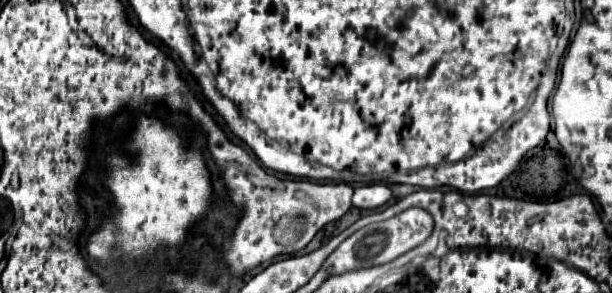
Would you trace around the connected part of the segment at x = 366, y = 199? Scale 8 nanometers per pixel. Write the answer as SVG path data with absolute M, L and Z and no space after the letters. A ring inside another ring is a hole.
M371 184L371 186L359 186L353 192L353 206L373 210L383 206L391 198L391 190L385 184Z

